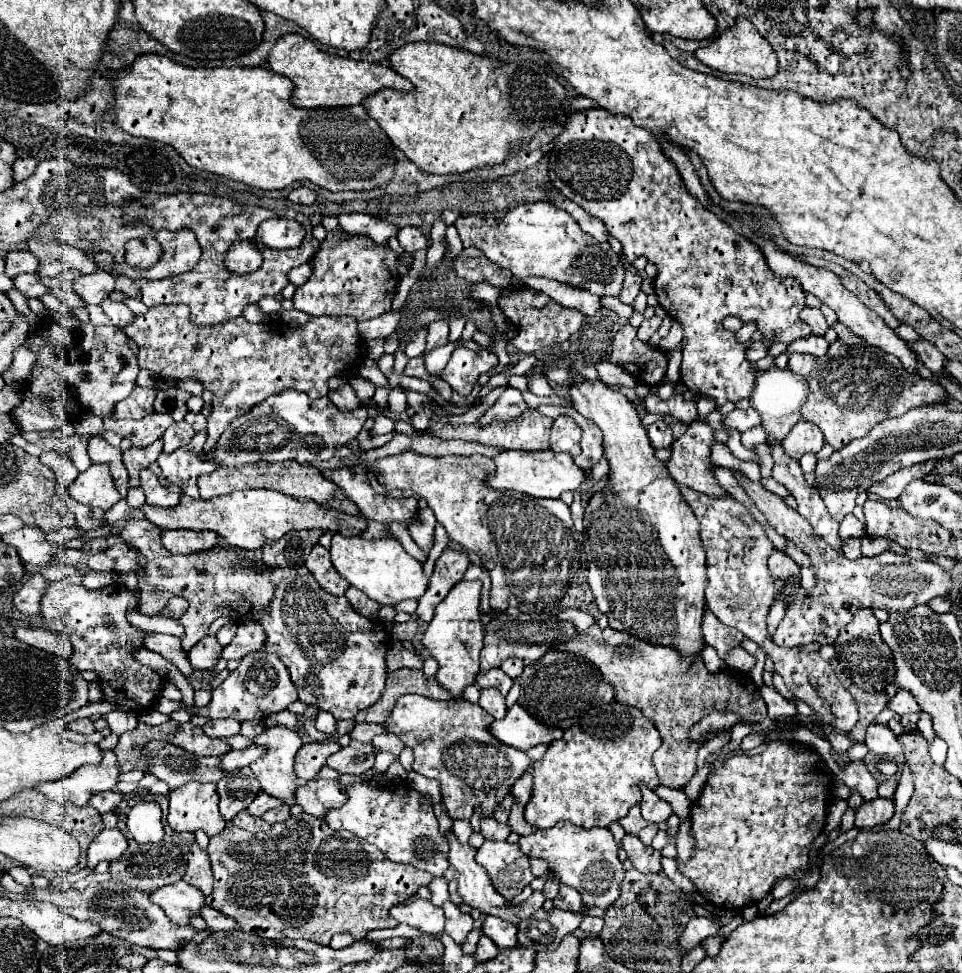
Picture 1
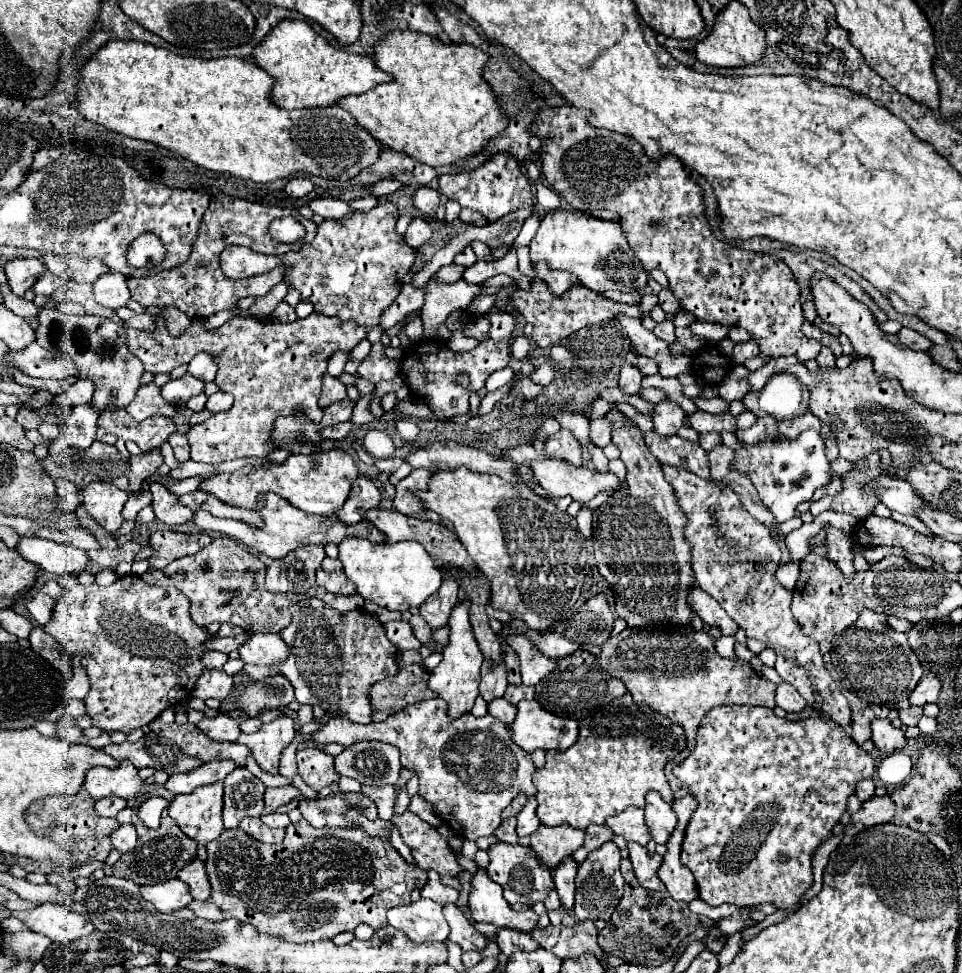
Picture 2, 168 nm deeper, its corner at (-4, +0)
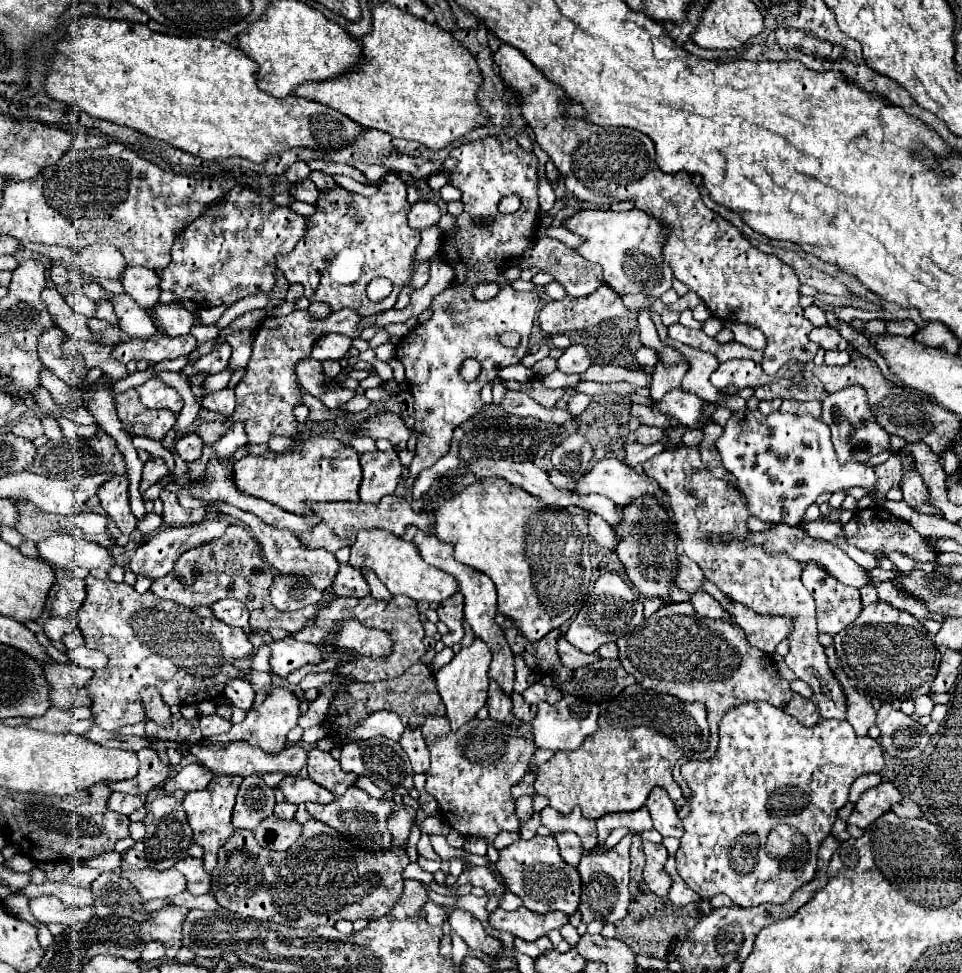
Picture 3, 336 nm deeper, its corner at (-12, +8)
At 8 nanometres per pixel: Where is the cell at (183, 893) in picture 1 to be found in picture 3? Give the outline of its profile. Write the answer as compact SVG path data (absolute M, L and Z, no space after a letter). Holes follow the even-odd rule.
M152 869L118 871L118 875L132 883L132 887L140 893L142 901L150 901L156 897L166 899L166 897L178 895L186 889L186 879L176 869L168 869L168 871L152 871Z

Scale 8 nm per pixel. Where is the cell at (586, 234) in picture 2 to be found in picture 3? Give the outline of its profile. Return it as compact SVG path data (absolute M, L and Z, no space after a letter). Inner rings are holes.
M604 209L580 211L566 223L566 229L586 237L586 243L578 247L578 253L584 259L602 265L606 285L612 287L618 295L642 293L646 297L658 299L672 287L672 269L662 259L662 247L666 243L668 229L664 227L664 223L656 221L656 217L640 209L626 213Z

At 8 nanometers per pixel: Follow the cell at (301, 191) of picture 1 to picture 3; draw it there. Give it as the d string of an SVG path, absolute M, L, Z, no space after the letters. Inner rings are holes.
M304 161L292 163L292 167L288 167L288 171L286 171L286 177L288 177L288 181L292 181L292 183L296 183L296 181L306 181L308 175L310 175L310 167L308 167Z

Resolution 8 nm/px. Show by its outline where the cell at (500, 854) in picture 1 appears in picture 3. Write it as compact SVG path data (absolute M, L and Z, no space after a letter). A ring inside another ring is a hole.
M552 835L548 837L534 837L530 841L516 841L510 847L500 851L500 859L496 863L498 873L502 875L508 891L518 895L524 901L524 907L528 907L534 913L550 913L550 911L562 911L566 915L572 915L578 911L582 883L580 873L576 867L564 863L560 857L558 843Z

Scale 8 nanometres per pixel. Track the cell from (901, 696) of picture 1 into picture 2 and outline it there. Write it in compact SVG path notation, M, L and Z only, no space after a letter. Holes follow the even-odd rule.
M926 673L920 683L914 687L912 695L910 695L910 705L918 705L924 707L928 703L936 703L938 695L940 695L940 679L934 673Z

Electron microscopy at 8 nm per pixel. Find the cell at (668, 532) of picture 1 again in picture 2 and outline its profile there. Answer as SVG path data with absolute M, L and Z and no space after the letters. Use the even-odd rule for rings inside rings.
M616 407L610 409L604 415L604 419L612 423L612 443L620 449L628 475L624 481L624 491L616 491L604 505L600 505L594 511L592 543L594 543L596 567L600 569L600 575L608 581L612 589L618 617L624 619L628 627L690 625L696 613L688 603L688 591L692 591L696 579L692 575L692 565L690 565L692 553L688 549L688 541L684 539L684 523L688 519L684 519L684 513L680 511L680 507L676 507L676 493L672 491L672 485L664 479L662 465L656 463L656 457L648 451L648 445L644 443L638 425L632 425L630 419L624 413L620 413Z

